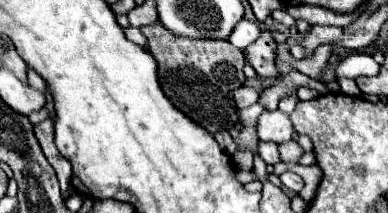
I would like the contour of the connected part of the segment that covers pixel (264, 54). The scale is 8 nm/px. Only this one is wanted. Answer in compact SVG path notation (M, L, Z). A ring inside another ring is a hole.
M262 31L262 35L248 45L246 53L246 61L254 67L256 75L260 79L264 77L280 77L276 65L274 65L274 53L276 53L276 41L272 39L270 31Z

